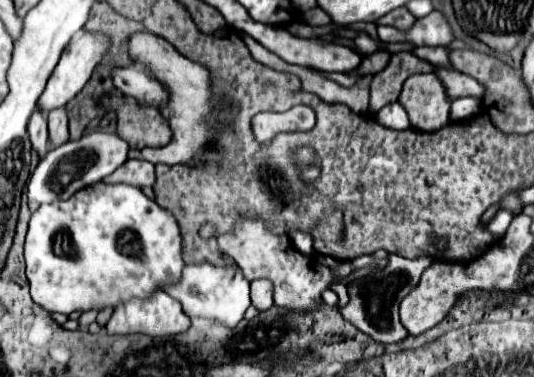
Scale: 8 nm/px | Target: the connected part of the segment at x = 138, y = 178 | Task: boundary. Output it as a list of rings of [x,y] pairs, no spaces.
[[[129,159],[127,163],[123,163],[123,167],[119,167],[115,173],[111,173],[103,181],[107,181],[107,183],[129,183],[135,187],[153,187],[155,185],[155,165],[147,163],[147,161],[139,161],[139,159]]]

